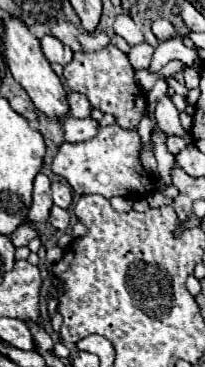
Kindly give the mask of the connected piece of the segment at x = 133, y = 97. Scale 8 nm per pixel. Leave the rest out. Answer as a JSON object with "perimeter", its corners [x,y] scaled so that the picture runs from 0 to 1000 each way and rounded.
{"perimeter":[[[532,120],[473,142],[366,142],[356,163],[317,180],[307,213],[346,251],[415,256],[454,294],[561,316],[561,338],[610,354],[668,354],[688,322],[717,311],[717,262],[668,234],[649,202],[659,191],[639,185],[620,147]]]}

